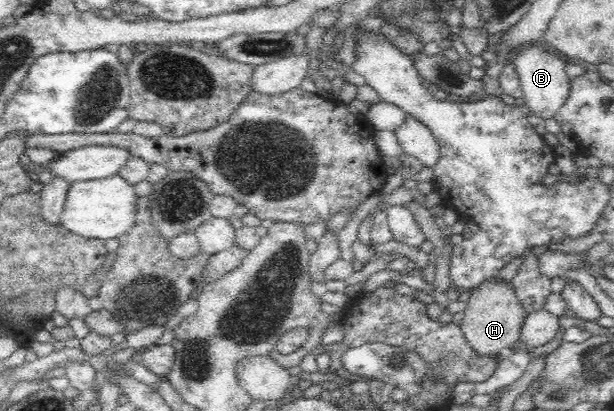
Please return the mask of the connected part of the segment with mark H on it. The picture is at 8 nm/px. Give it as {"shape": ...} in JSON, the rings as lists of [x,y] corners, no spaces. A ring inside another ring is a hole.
{"shape":[[[496,278],[487,281],[466,301],[464,318],[460,324],[464,337],[477,355],[501,357],[515,342],[520,340],[520,332],[526,319],[527,311],[517,299],[511,283],[496,283]]]}

